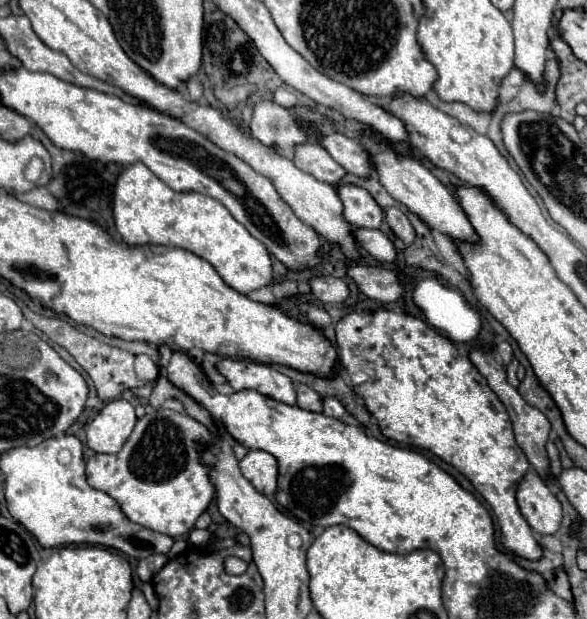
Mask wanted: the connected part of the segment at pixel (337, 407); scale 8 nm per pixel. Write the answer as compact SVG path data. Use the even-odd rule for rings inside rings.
M327 397L323 399L323 413L335 419L341 419L345 415L345 407L335 397Z

